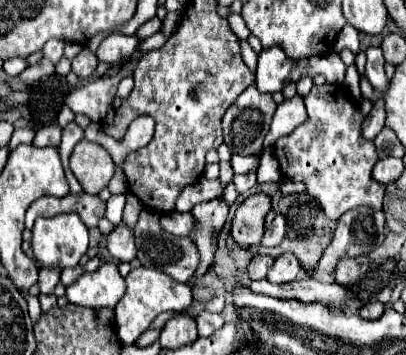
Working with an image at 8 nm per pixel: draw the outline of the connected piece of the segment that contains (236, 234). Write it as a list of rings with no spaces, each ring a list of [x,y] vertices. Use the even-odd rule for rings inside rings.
[[[254,193],[240,203],[230,229],[230,235],[234,237],[238,247],[248,249],[260,245],[264,235],[264,219],[270,209],[270,197],[264,193]]]

